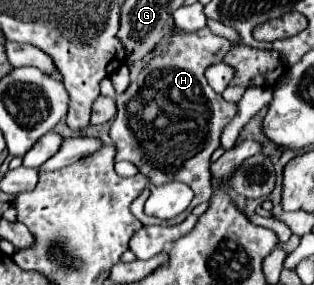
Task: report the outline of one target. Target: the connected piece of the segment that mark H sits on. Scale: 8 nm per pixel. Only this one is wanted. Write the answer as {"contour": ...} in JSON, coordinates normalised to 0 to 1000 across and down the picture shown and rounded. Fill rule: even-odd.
{"contour":[[[666,95],[608,116],[551,102],[532,172],[513,193],[487,200],[436,263],[436,277],[424,277],[411,305],[385,333],[373,333],[373,404],[347,460],[373,523],[366,558],[417,565],[424,579],[436,579],[443,607],[455,607],[487,649],[576,635],[602,649],[621,677],[602,733],[525,775],[500,761],[468,761],[455,747],[455,719],[475,691],[475,663],[455,663],[449,684],[417,712],[417,747],[455,789],[570,789],[576,775],[589,775],[621,719],[678,691],[666,607],[672,537],[697,516],[704,467],[717,439],[748,411],[755,368],[717,354],[666,305],[653,277],[653,242],[678,221],[697,221],[729,165],[729,137],[672,116]],[[417,411],[449,418],[449,432],[436,432],[449,446],[417,446]]]}

